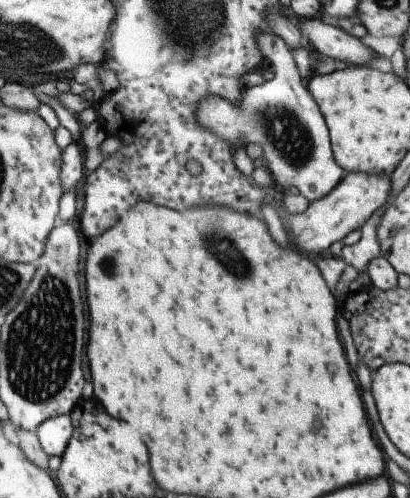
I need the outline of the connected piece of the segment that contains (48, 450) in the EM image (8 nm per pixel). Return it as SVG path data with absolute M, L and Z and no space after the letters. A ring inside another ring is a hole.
M69 414L55 415L46 419L35 430L40 442L40 448L46 456L61 457L67 442L70 440L73 428Z

